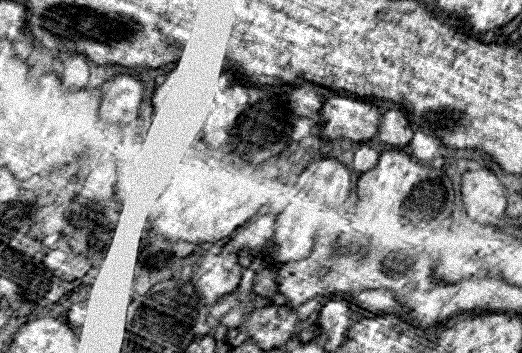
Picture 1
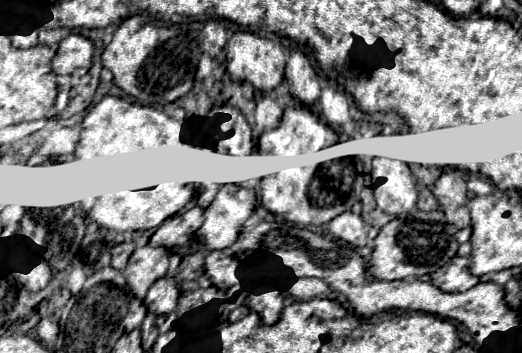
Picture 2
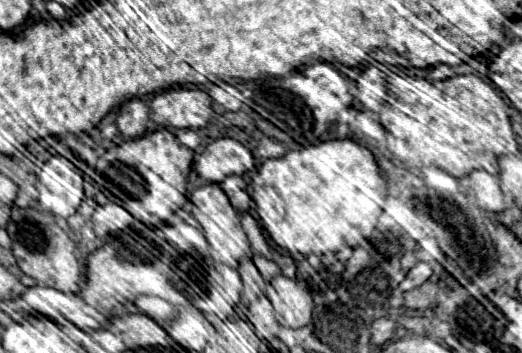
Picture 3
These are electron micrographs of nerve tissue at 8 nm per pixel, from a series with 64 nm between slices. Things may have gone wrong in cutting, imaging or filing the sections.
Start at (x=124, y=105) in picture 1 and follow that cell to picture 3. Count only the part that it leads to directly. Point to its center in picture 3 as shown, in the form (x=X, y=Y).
(x=371, y=89)

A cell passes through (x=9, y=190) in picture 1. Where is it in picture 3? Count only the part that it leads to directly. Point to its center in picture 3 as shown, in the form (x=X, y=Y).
(x=481, y=190)

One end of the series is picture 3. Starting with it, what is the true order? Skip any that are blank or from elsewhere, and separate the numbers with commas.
3, 2, 1

